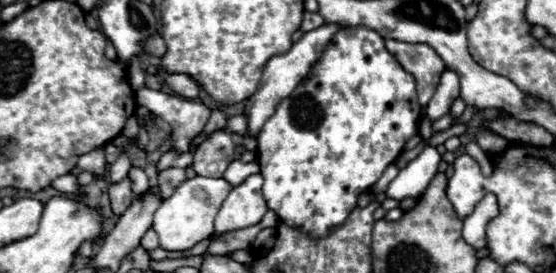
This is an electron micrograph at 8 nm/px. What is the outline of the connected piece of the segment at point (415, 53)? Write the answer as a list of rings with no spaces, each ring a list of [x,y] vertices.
[[[387,39],[385,47],[391,55],[395,55],[395,59],[401,63],[401,67],[415,77],[419,103],[421,103],[421,107],[425,107],[439,85],[441,73],[445,71],[443,59],[435,53],[433,47],[423,45],[423,43],[411,45],[411,43]]]

